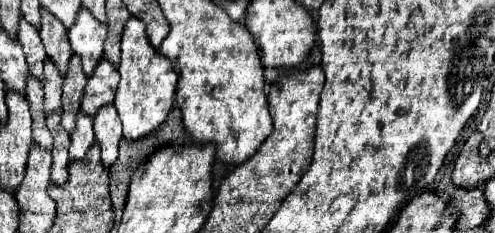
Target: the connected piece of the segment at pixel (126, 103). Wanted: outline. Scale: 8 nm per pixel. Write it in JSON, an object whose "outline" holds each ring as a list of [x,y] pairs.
{"outline":[[[130,18],[124,26],[122,34],[122,62],[118,68],[122,80],[116,90],[114,106],[118,110],[118,116],[122,120],[122,132],[126,140],[138,140],[154,132],[170,114],[174,104],[174,92],[178,76],[170,64],[168,58],[164,58],[160,52],[156,52],[148,38],[146,38],[146,26],[144,22]]]}

